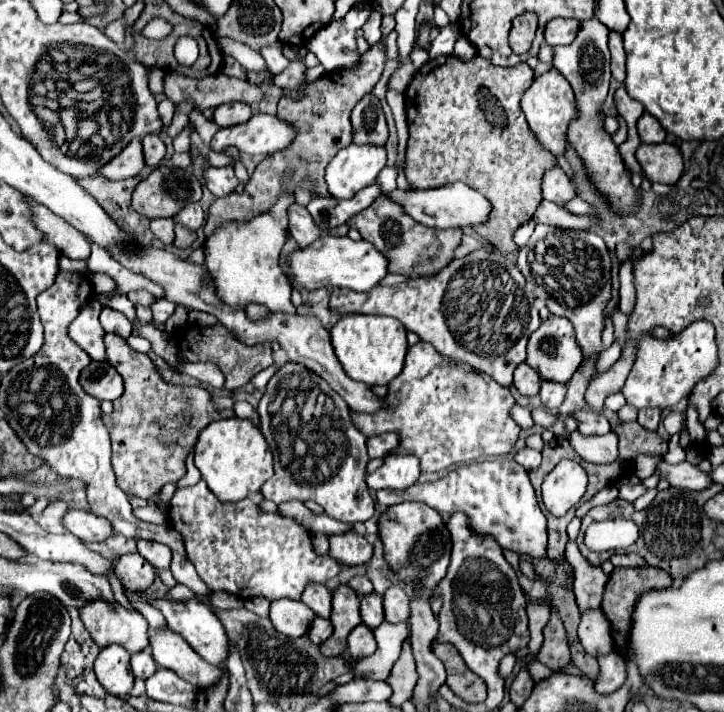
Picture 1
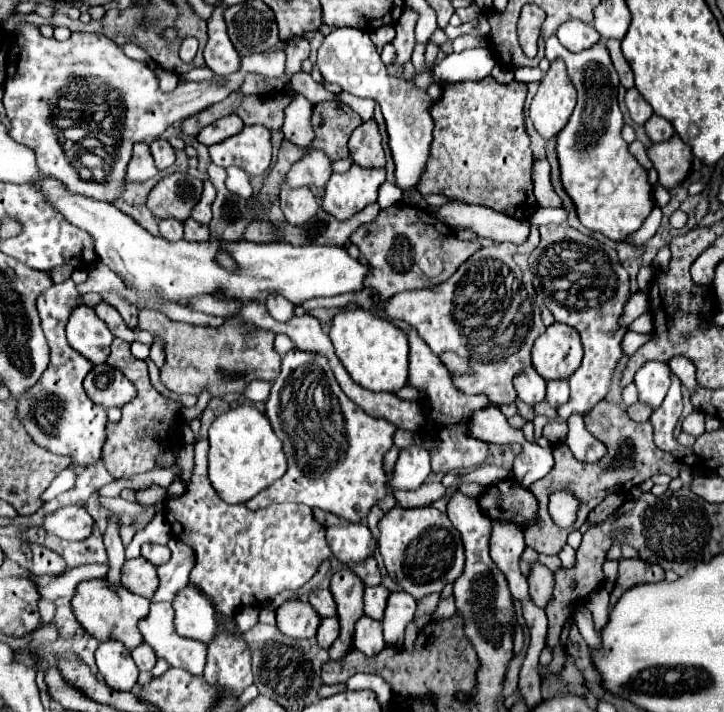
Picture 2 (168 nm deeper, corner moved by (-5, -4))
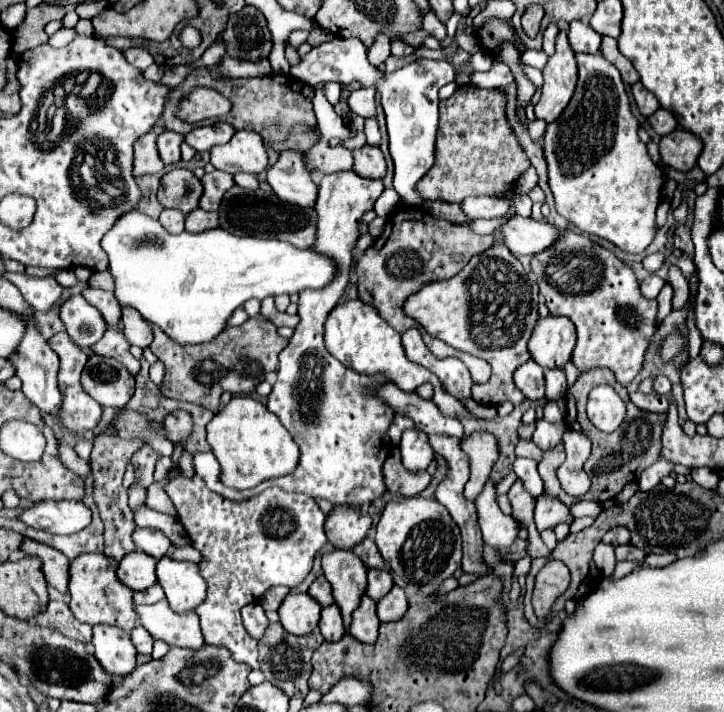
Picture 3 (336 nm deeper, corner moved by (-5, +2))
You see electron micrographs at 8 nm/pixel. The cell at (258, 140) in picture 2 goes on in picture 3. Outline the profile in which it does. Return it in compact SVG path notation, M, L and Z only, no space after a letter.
M241 129L229 143L211 149L211 165L231 175L239 171L257 175L267 169L267 163L269 157L265 151L265 143L257 131Z

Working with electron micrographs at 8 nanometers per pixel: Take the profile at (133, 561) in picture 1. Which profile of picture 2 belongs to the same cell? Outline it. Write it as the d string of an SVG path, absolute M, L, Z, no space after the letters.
M137 557L137 559L125 561L121 569L121 585L125 589L151 599L153 593L157 591L157 583L159 583L157 571L147 559Z

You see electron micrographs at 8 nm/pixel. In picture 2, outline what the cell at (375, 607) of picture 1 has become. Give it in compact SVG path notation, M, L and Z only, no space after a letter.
M383 585L377 587L365 587L365 615L373 617L373 619L381 619L385 605L387 605L387 597L389 597L389 589L385 589Z

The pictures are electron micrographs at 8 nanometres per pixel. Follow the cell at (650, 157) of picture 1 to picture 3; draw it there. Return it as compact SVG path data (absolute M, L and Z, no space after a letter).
M675 129L673 133L665 135L659 141L661 161L667 167L673 167L681 173L687 173L695 167L701 149L703 149L701 139L697 135L685 131L685 129Z

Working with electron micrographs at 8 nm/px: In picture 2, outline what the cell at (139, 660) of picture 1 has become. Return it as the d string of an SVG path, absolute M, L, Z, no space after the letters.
M141 643L137 649L131 651L131 655L133 655L135 665L137 665L141 671L151 671L151 669L155 667L157 657L153 655L153 651L151 651L151 647L149 647L147 643Z

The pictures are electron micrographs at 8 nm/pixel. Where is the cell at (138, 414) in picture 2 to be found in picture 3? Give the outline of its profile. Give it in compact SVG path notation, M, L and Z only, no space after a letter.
M107 329L103 339L91 347L95 355L105 355L105 357L113 357L117 361L121 361L131 375L137 375L139 369L141 369L141 363L139 359L135 359L131 353L129 353L129 343L123 335L123 331L119 329Z

